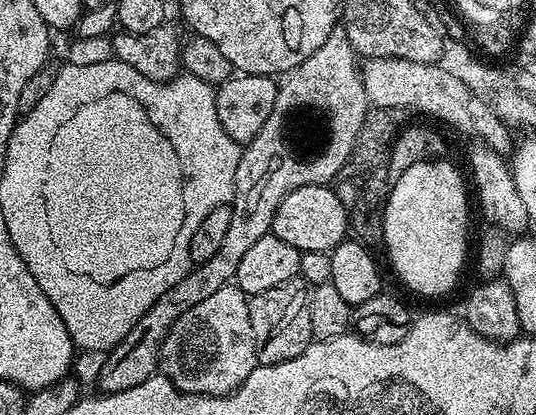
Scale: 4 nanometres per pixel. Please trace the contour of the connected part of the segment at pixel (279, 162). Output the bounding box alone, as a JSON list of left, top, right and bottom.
[102,29,368,395]

